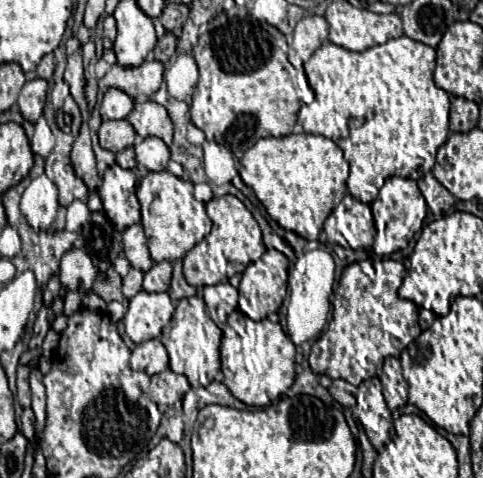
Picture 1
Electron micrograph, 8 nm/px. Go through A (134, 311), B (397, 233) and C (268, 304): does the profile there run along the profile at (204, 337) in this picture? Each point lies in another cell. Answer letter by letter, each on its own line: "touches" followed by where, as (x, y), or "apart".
A: touches (168, 322)
B: apart
C: apart

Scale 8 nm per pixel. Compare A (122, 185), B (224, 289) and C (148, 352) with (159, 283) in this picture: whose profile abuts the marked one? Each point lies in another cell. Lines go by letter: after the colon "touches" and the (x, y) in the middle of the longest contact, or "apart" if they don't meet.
A: apart
B: apart
C: apart

